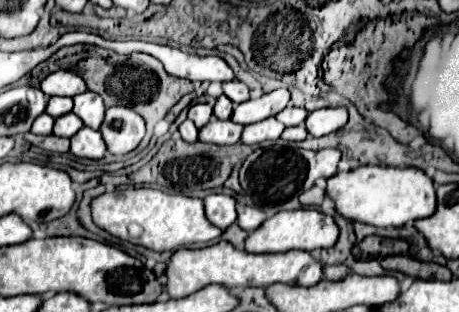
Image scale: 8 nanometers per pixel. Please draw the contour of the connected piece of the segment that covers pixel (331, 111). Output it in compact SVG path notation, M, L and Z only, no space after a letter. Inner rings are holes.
M322 108L308 114L306 128L312 136L326 136L340 130L346 122L348 122L346 108Z

